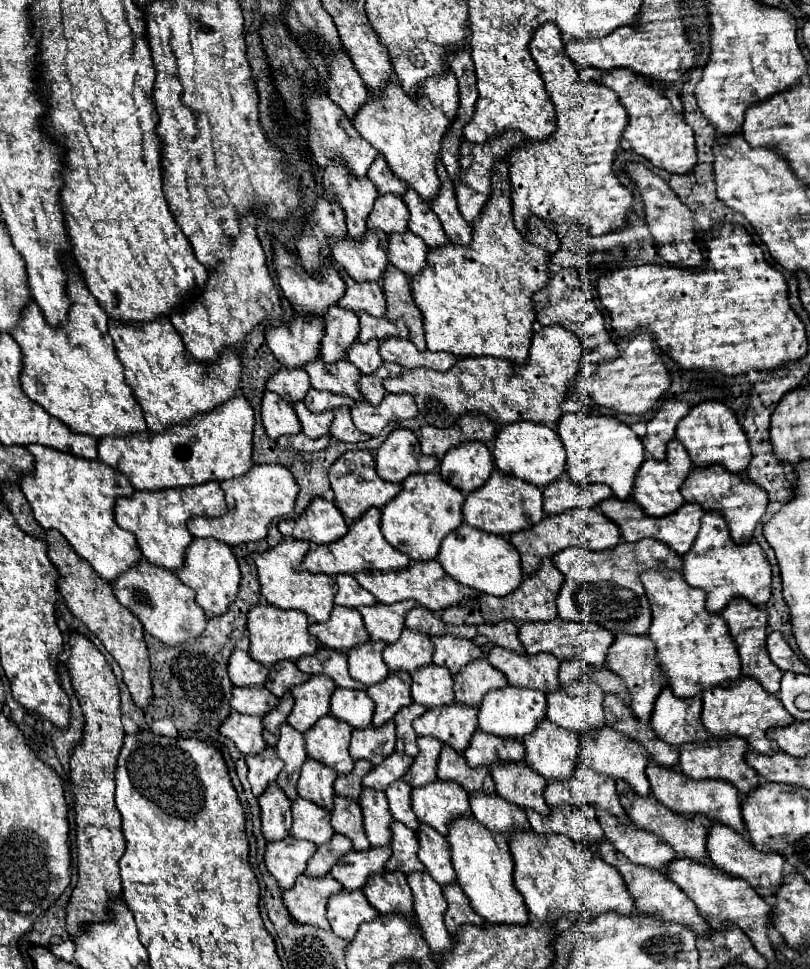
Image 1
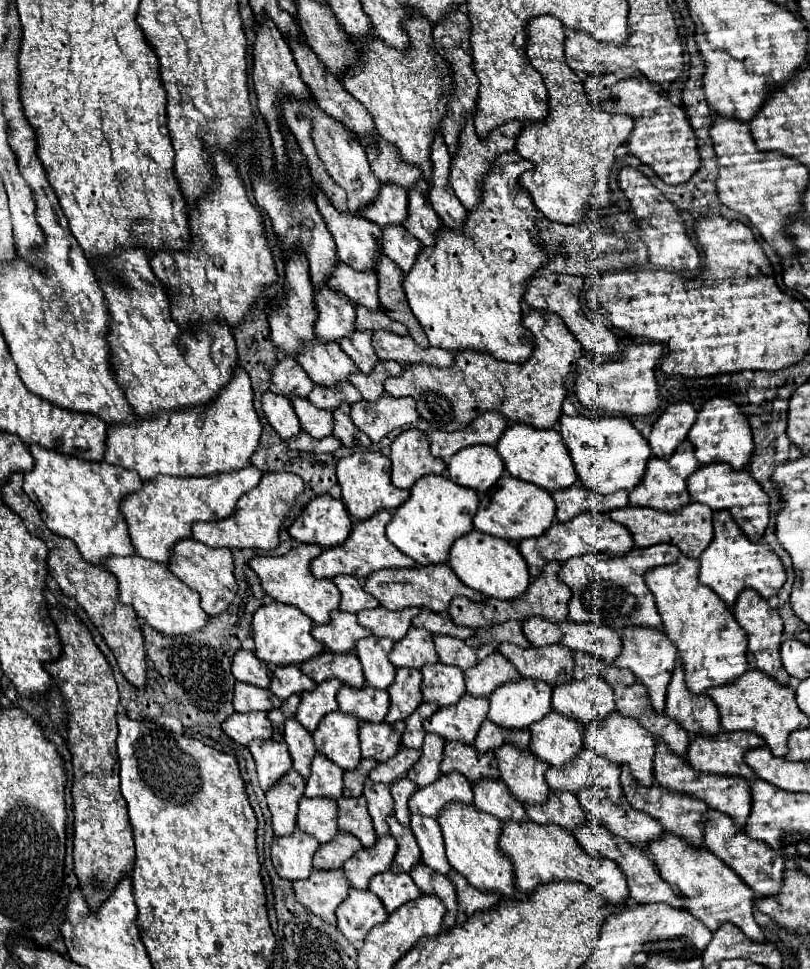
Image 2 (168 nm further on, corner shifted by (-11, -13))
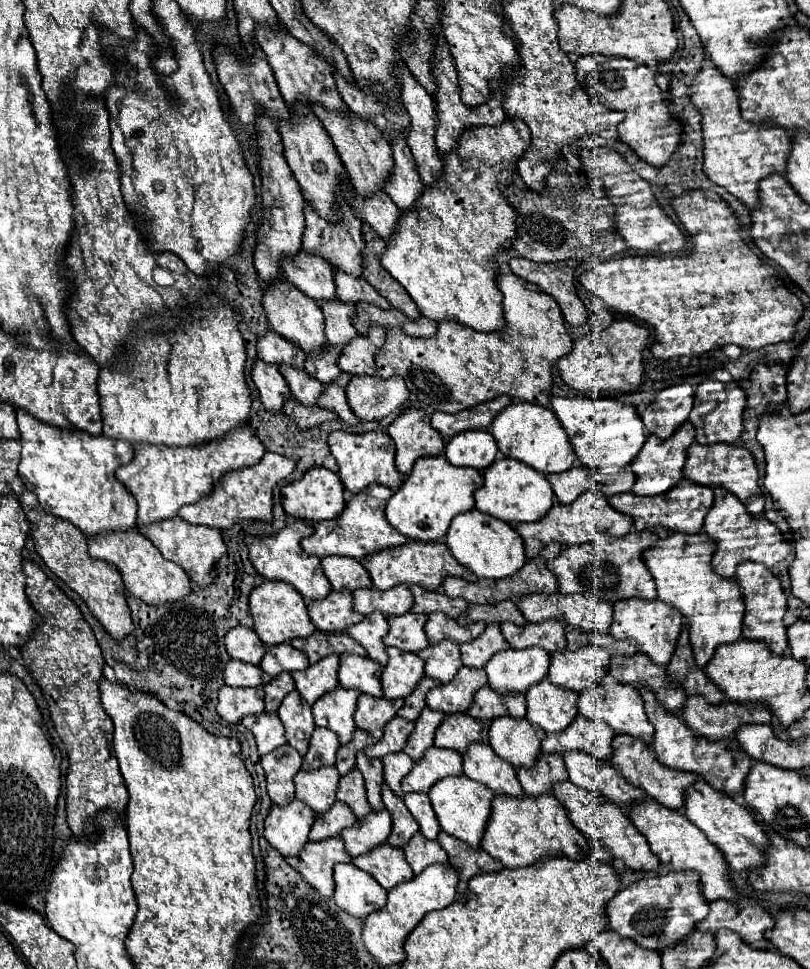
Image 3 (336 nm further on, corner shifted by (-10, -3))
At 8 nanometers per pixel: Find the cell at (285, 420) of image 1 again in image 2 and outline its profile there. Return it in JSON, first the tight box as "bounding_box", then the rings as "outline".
{"bounding_box":[263,391,301,441],"outline":[[[267,391],[263,395],[263,413],[283,441],[289,441],[291,437],[301,433],[299,417],[293,411],[293,405],[291,405],[291,401],[287,401],[287,397],[279,397],[279,395]]]}

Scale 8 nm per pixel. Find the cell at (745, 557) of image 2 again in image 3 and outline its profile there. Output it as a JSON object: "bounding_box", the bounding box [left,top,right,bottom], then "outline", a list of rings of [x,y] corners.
{"bounding_box":[704,487,790,577],"outline":[[[724,487],[714,489],[714,505],[706,515],[704,531],[710,537],[714,537],[716,553],[712,559],[712,567],[722,577],[732,577],[736,567],[744,561],[756,561],[766,567],[772,567],[772,565],[780,563],[782,559],[786,559],[786,555],[790,553],[790,545],[778,533],[778,527],[774,523],[770,523],[764,515],[760,515],[760,517],[750,515],[746,511],[746,507],[740,503],[740,499],[736,495],[732,495],[730,491],[726,491]]]}

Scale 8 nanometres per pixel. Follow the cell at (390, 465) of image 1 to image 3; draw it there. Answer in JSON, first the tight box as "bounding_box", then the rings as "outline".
{"bounding_box":[388,409,444,475],"outline":[[[424,409],[402,411],[388,427],[390,437],[396,443],[396,467],[402,475],[408,475],[414,461],[424,455],[440,455],[444,441],[430,425],[430,415]]]}

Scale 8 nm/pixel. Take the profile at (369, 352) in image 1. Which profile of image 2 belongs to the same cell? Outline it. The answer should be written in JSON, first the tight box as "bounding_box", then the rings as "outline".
{"bounding_box":[339,333,379,375],"outline":[[[355,333],[355,337],[347,337],[347,341],[339,341],[343,351],[353,359],[353,363],[365,375],[369,375],[375,369],[375,365],[379,363],[371,337],[373,337],[373,333]]]}

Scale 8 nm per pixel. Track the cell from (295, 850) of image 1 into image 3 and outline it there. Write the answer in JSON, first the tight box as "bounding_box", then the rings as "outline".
{"bounding_box":[264,797,314,857],"outline":[[[296,797],[288,805],[272,803],[270,813],[264,821],[264,837],[284,857],[298,855],[308,841],[310,827],[314,823],[314,811]]]}

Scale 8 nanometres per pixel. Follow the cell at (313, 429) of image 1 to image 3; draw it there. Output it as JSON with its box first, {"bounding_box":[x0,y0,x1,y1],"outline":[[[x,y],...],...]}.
{"bounding_box":[280,363,322,405],"outline":[[[286,363],[280,365],[280,373],[286,377],[292,395],[304,403],[304,405],[314,405],[318,399],[318,393],[322,393],[322,383],[318,379],[314,379],[312,375],[308,375],[306,371],[298,369],[298,367],[290,367]]]}

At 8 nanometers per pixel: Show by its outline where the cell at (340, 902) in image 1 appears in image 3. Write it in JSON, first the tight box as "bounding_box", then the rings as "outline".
{"bounding_box":[334,863,386,919],"outline":[[[352,863],[334,865],[334,901],[338,907],[354,917],[364,919],[372,911],[386,905],[386,889],[366,871],[354,867]]]}

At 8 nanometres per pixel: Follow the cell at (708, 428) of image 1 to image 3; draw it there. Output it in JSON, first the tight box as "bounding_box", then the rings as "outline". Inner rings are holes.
{"bounding_box":[690,379,746,445],"outline":[[[707,379],[697,387],[694,396],[694,409],[690,411],[690,421],[696,427],[696,441],[700,445],[736,443],[742,433],[742,413],[746,407],[746,397],[738,383],[732,381],[730,387],[720,381]],[[703,397],[710,398],[710,401],[705,401]]]}

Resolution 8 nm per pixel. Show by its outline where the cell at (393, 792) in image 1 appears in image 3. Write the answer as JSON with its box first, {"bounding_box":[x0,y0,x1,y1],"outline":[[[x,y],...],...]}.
{"bounding_box":[382,751,414,795],"outline":[[[396,751],[382,757],[382,763],[384,763],[384,781],[390,785],[392,791],[396,791],[398,795],[404,795],[400,789],[400,781],[412,769],[414,761],[404,751]]]}

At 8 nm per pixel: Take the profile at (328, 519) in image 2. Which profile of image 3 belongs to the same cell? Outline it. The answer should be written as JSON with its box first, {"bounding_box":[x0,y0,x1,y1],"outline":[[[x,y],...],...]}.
{"bounding_box":[282,467,344,521],"outline":[[[310,467],[300,481],[288,483],[282,487],[282,507],[288,515],[294,517],[302,517],[306,521],[324,521],[324,519],[332,519],[336,515],[342,513],[344,509],[344,485],[340,481],[340,477],[326,469],[326,467]]]}

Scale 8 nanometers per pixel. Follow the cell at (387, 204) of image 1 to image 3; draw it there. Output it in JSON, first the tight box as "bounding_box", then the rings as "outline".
{"bounding_box":[310,103,392,195],"outline":[[[314,103],[310,109],[314,111],[314,115],[318,115],[318,119],[322,119],[324,129],[332,137],[334,147],[350,175],[350,181],[354,183],[354,189],[360,195],[372,195],[380,191],[392,169],[392,151],[390,151],[390,143],[382,137],[378,127],[372,121],[354,115],[352,111],[344,115],[340,111],[330,111],[318,103]]]}

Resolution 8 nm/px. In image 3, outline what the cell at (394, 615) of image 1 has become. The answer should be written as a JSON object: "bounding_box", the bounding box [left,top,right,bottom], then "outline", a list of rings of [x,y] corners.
{"bounding_box":[354,585,414,617],"outline":[[[406,585],[392,587],[388,591],[380,589],[356,589],[354,591],[354,609],[362,615],[382,611],[386,617],[388,615],[402,615],[408,613],[414,603],[414,597]]]}

